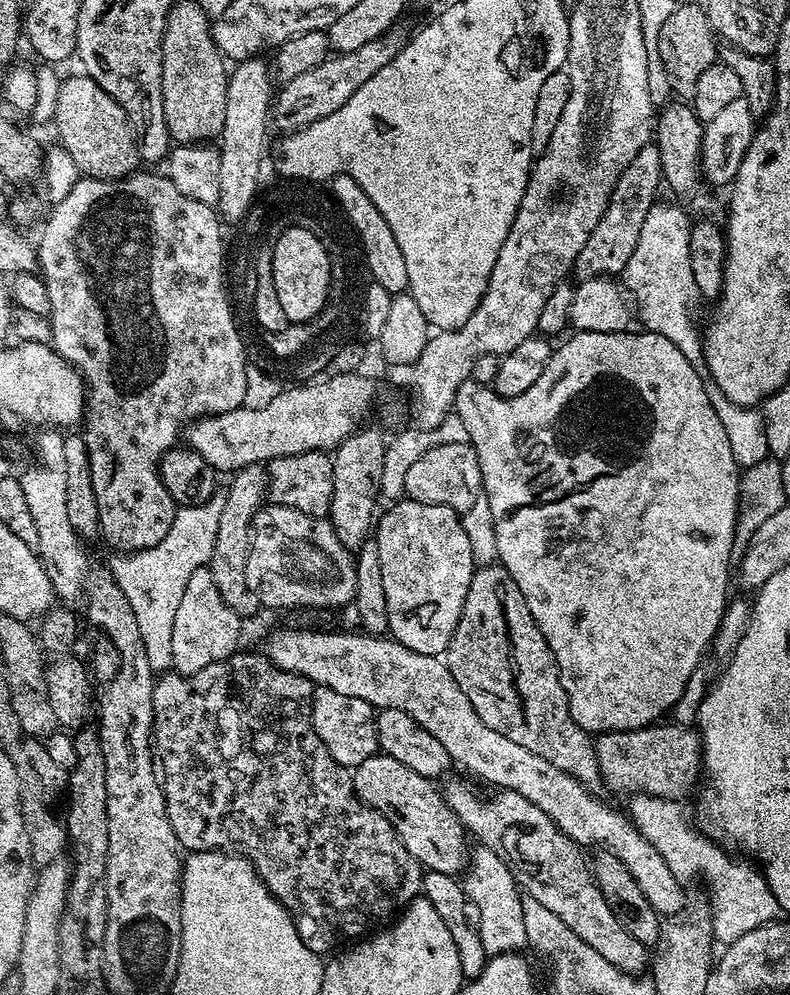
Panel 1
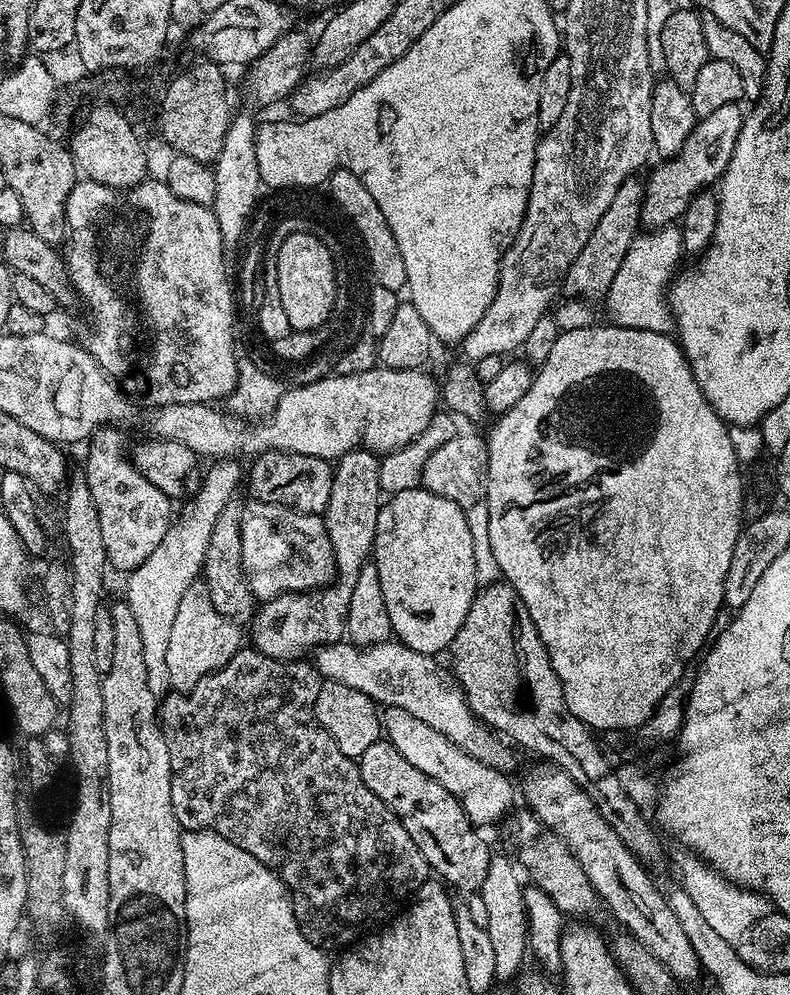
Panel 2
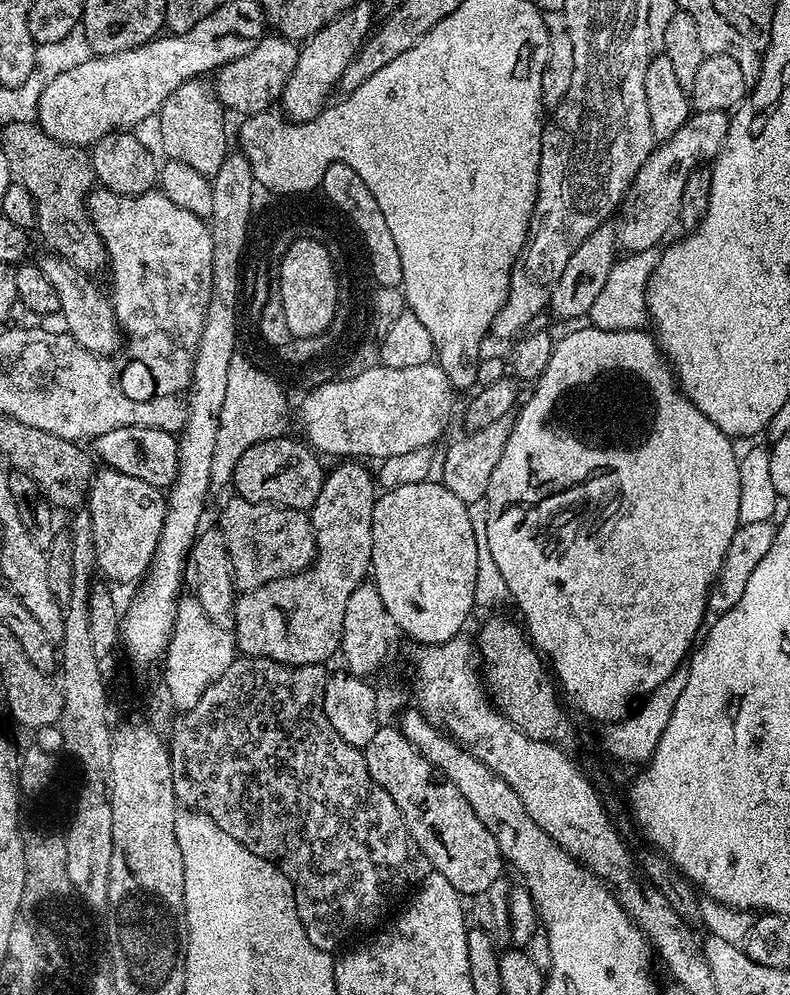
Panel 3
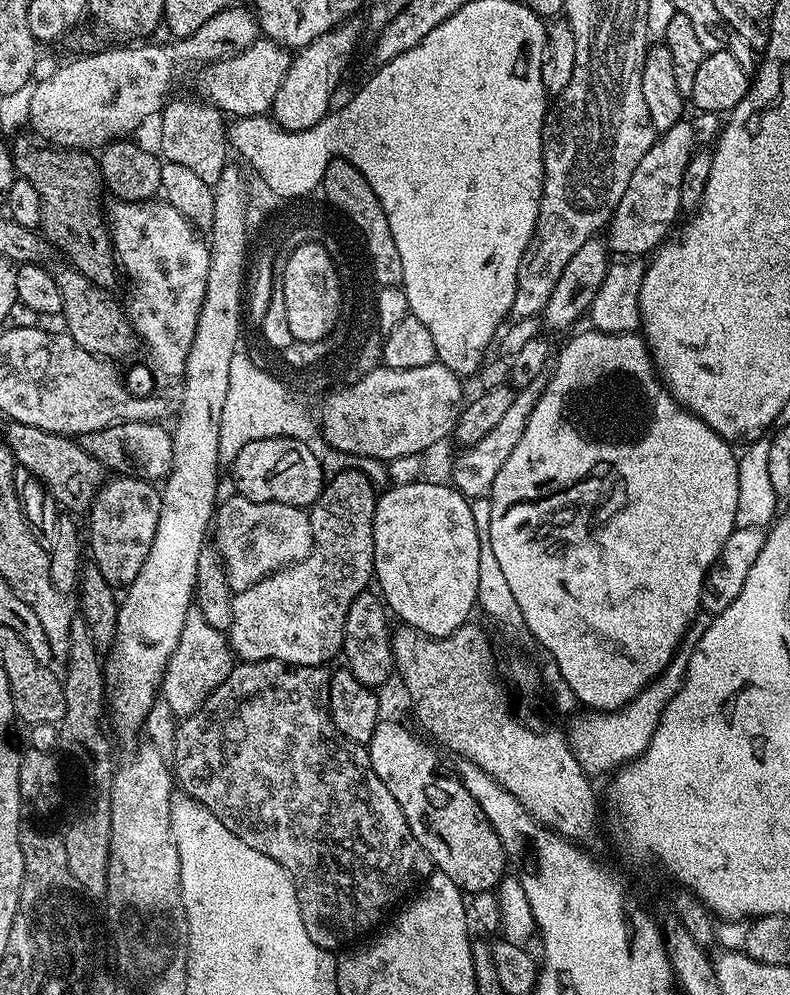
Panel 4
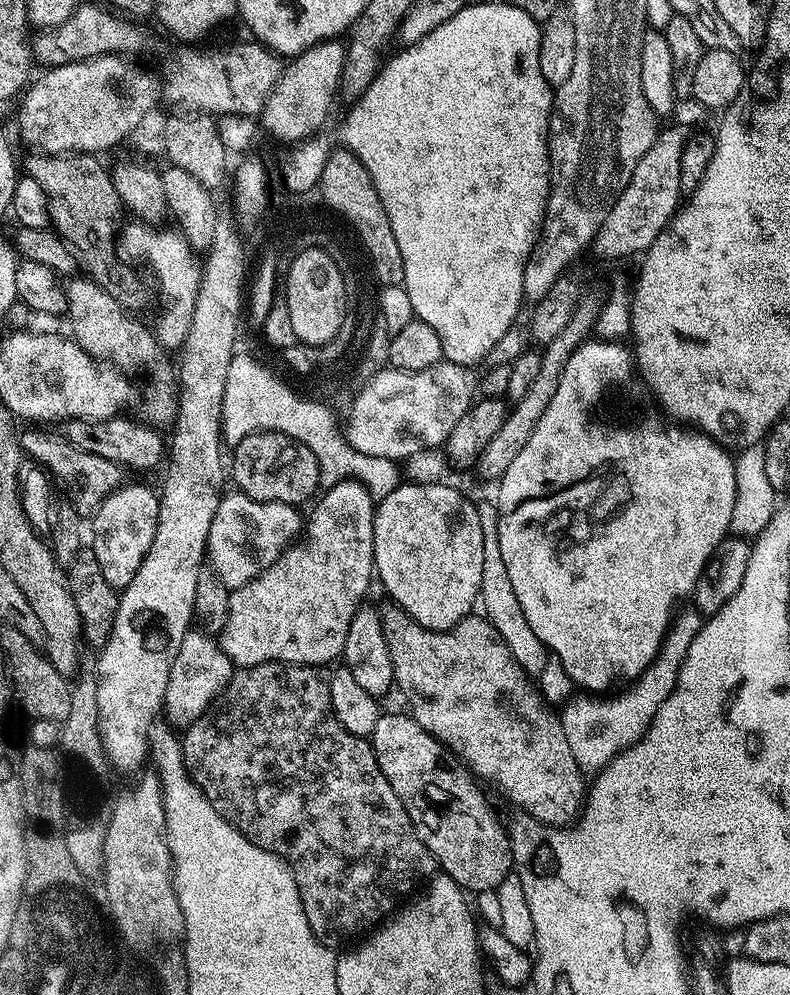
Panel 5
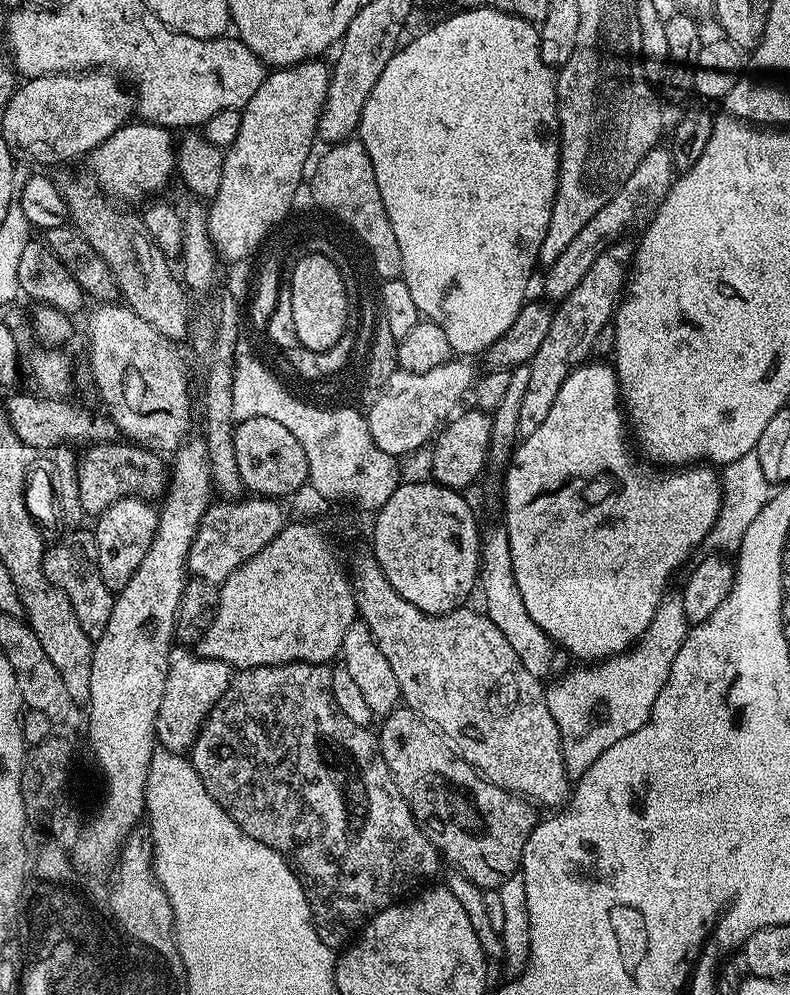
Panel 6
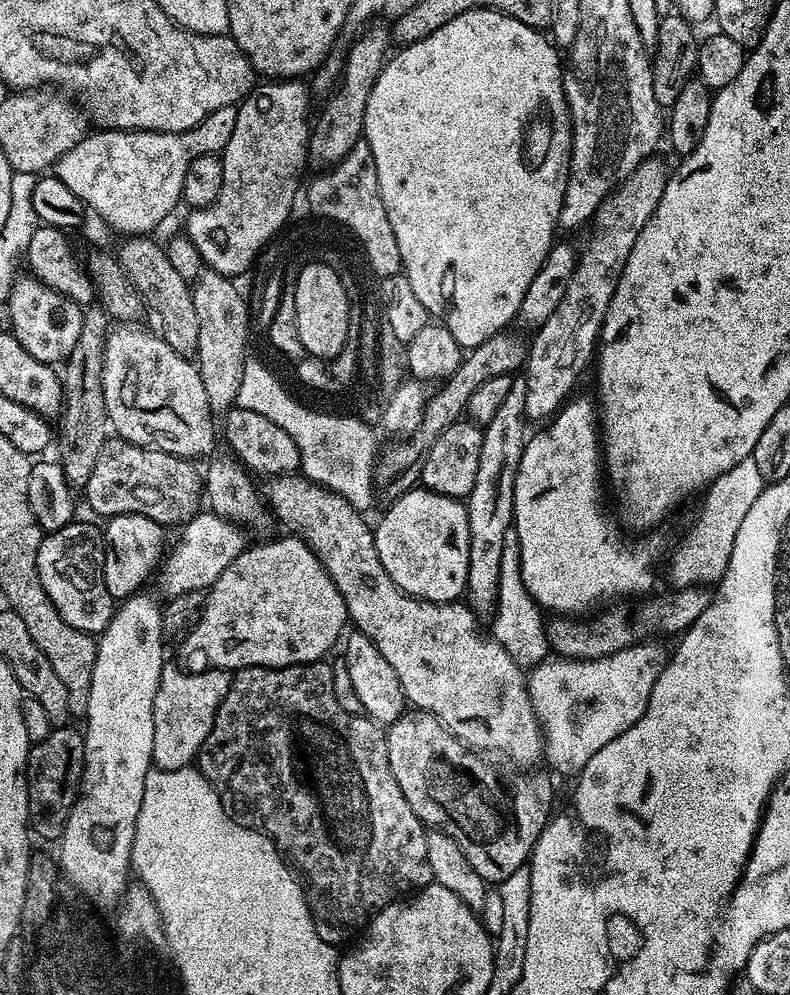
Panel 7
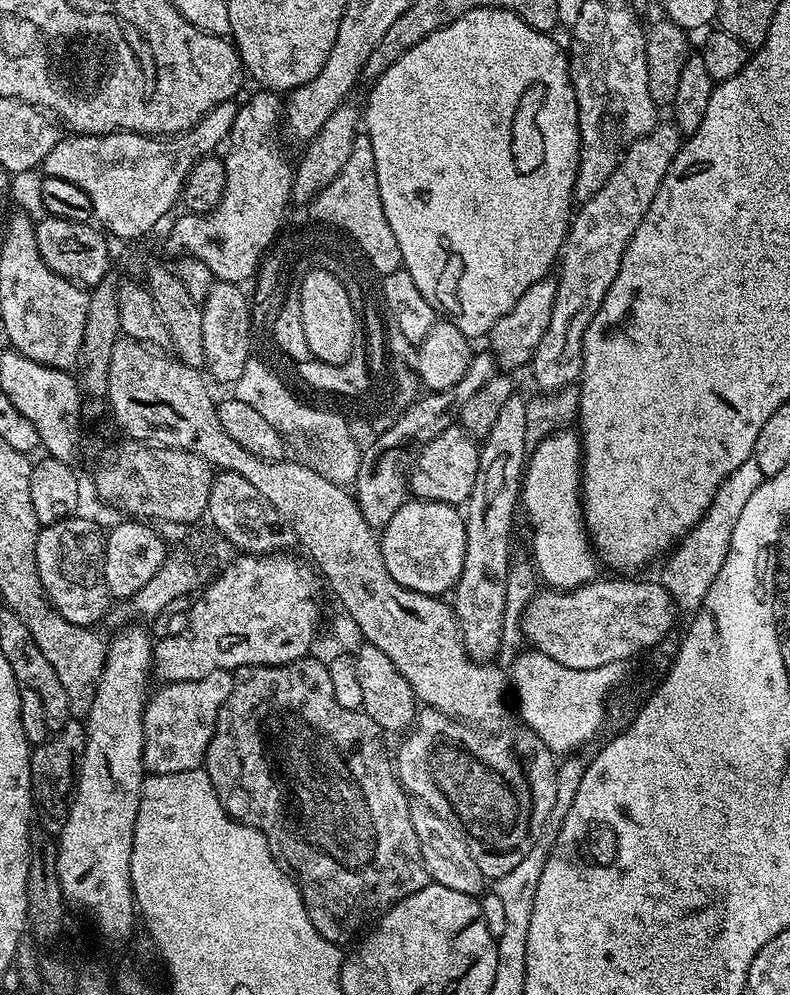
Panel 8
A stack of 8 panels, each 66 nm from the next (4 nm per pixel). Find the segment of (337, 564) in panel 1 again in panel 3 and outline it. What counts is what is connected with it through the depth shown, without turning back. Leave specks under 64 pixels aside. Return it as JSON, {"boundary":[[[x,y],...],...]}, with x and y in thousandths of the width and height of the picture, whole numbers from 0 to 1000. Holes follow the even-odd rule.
{"boundary":[[[294,501],[294,504],[284,511],[284,516],[278,519],[276,530],[284,537],[284,544],[289,550],[291,557],[291,565],[294,566],[294,580],[299,582],[300,592],[309,595],[319,595],[324,591],[330,591],[333,587],[339,587],[344,583],[351,583],[358,579],[368,579],[377,575],[384,575],[386,571],[391,571],[396,563],[400,562],[400,538],[395,536],[395,524],[389,514],[377,511],[353,511],[349,507],[323,507],[315,503],[306,503],[303,501]]]}

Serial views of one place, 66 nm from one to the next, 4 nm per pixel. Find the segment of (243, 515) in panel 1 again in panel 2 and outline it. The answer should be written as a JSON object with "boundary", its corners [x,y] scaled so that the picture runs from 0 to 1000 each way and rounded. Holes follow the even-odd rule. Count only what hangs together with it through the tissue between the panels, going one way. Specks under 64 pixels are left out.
{"boundary":[[[295,505],[276,517],[276,525],[271,525],[271,534],[266,536],[266,547],[261,549],[261,561],[256,572],[256,582],[261,593],[266,593],[266,605],[271,605],[271,613],[287,623],[297,623],[305,629],[318,628],[324,618],[327,604],[314,591],[314,580],[306,569],[306,541],[304,540],[303,506]]]}

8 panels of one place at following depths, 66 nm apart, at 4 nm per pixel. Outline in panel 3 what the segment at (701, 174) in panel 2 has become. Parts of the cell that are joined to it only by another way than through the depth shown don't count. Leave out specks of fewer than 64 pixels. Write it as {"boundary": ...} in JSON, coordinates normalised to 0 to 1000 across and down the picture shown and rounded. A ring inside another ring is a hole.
{"boundary":[[[881,113],[872,116],[863,131],[858,131],[846,141],[832,144],[825,150],[818,163],[813,163],[813,171],[808,171],[782,210],[782,220],[778,222],[780,243],[791,254],[830,249],[834,241],[851,228],[857,228],[868,179],[873,179],[876,172],[892,163],[905,161],[919,143],[923,120],[920,113]]]}

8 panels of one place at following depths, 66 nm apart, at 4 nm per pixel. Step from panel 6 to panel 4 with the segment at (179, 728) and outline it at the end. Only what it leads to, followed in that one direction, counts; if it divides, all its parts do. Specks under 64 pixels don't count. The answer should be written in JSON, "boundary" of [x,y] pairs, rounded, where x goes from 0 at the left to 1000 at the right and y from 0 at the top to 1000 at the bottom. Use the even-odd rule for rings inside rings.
{"boundary":[[[247,609],[239,611],[233,632],[225,641],[225,649],[220,649],[220,657],[215,657],[205,688],[205,702],[210,710],[215,710],[219,721],[244,720],[258,709],[263,698],[291,678],[295,670],[296,656],[287,638],[271,633],[271,629],[266,629],[261,621],[256,621]]]}

